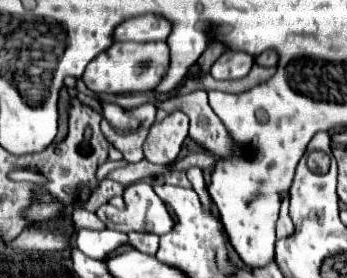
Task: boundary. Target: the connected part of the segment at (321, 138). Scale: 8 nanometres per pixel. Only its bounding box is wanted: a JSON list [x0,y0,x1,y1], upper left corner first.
[307,132,331,154]

